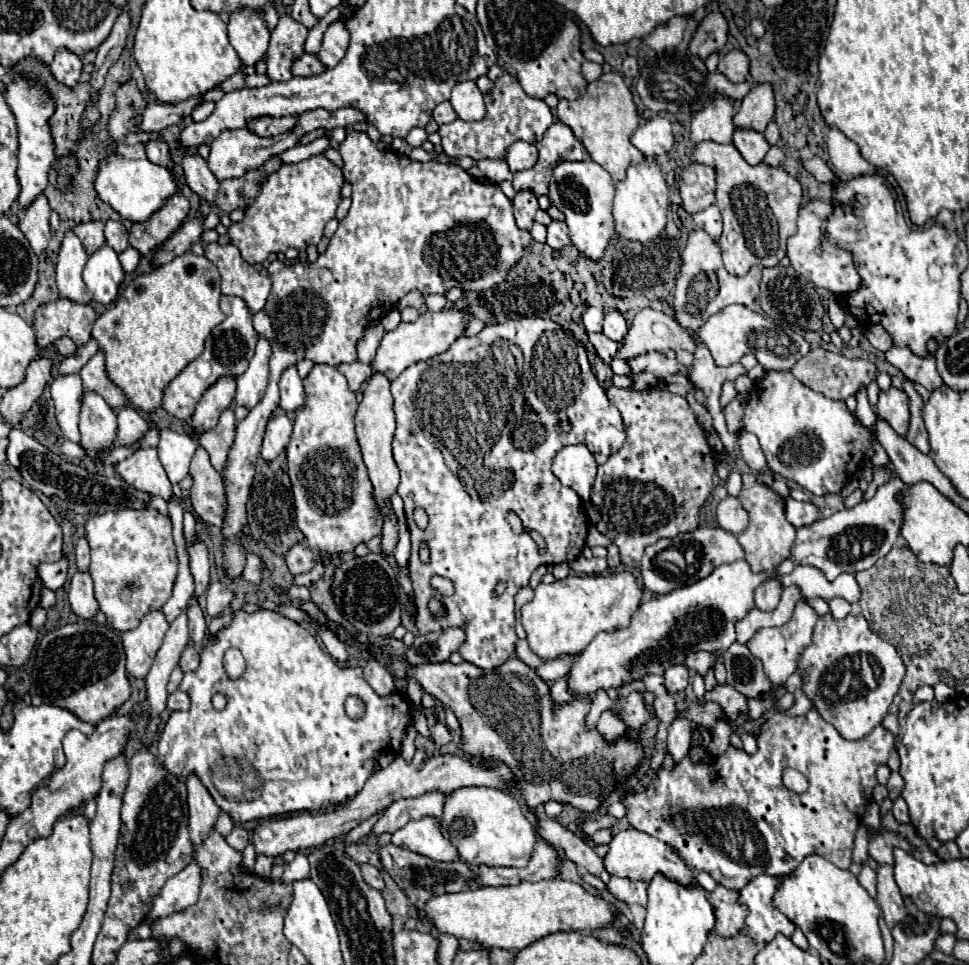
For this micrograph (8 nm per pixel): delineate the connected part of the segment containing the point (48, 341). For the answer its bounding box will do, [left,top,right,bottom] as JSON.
[34,298,98,346]

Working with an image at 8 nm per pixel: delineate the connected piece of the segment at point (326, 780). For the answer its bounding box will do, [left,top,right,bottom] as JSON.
[158,610,412,824]

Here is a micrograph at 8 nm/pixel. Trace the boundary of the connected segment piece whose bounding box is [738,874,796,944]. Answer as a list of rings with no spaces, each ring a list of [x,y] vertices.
[[[760,874],[740,890],[738,902],[748,908],[746,932],[754,942],[766,944],[776,934],[784,934],[786,938],[790,938],[796,930],[796,926],[772,906],[772,896],[778,886],[780,882],[774,876]]]

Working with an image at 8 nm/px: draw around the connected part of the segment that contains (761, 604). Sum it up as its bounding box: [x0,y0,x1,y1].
[754,576,782,612]

